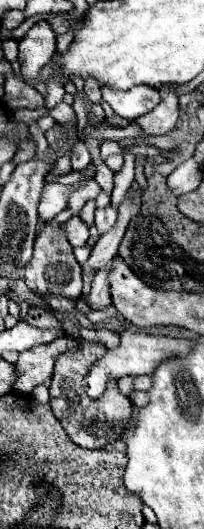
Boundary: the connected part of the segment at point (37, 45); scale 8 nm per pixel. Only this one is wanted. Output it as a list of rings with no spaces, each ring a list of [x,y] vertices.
[[[38,21],[20,43],[20,73],[24,79],[40,83],[40,73],[44,65],[50,63],[50,57],[56,53],[56,35],[46,21]]]

